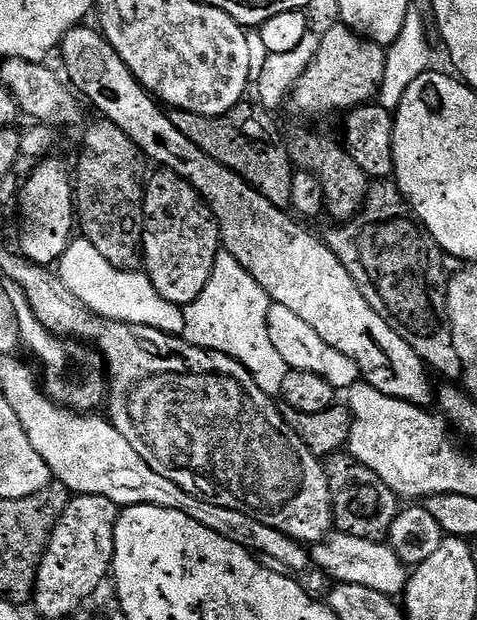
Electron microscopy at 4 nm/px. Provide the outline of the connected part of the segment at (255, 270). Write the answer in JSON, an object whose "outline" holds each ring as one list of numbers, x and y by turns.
{"outline":[[89,24,71,28,63,36,59,47,60,54,61,62,65,65,64,77,68,85,82,99,85,97,101,113,98,115,104,121,123,128,123,132,131,136,131,140,150,163,158,162,156,165,160,169,175,172,193,185,197,195,209,206,213,219,221,229,221,245,224,253,235,256,235,260,239,260,239,264,269,293,270,299,276,305,291,308,291,312,295,312,299,320,311,324,311,328,315,328,315,332,319,332,319,336,323,336,323,340,331,344,331,348,343,352,347,360,355,360,355,364,361,369,361,378,371,388,404,402,424,406,429,404,433,398,429,384,429,377,431,377,429,367,415,352,415,348,411,348,411,344,407,344,407,340,403,340,403,336,399,336,399,332,395,332,395,328,391,328,391,324,387,324,387,320,383,320,383,316,379,316,379,312,375,312,375,308,367,304,363,292,359,292,355,280,351,280,351,272,343,268,343,264,337,259,337,254,331,252,331,248,324,240,318,235,316,238,311,231,304,230,300,226,302,223,296,217,290,216,282,207,271,204,267,196,251,188,251,184,242,180,235,171,211,160,207,152,191,144,191,140,187,140,187,136,183,136,183,132,175,128,172,117,162,109,157,99,141,87,139,80,135,80,127,64,123,64,119,52,111,48,111,44,100,29,93,27,92,30]]}

